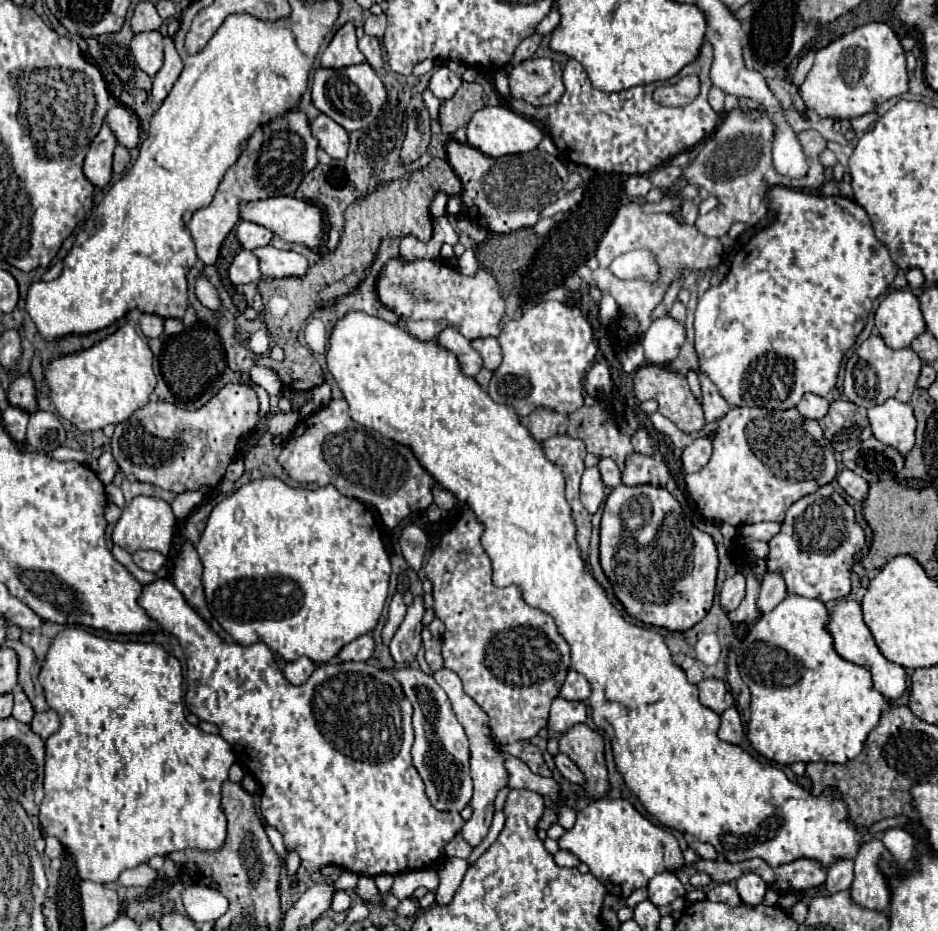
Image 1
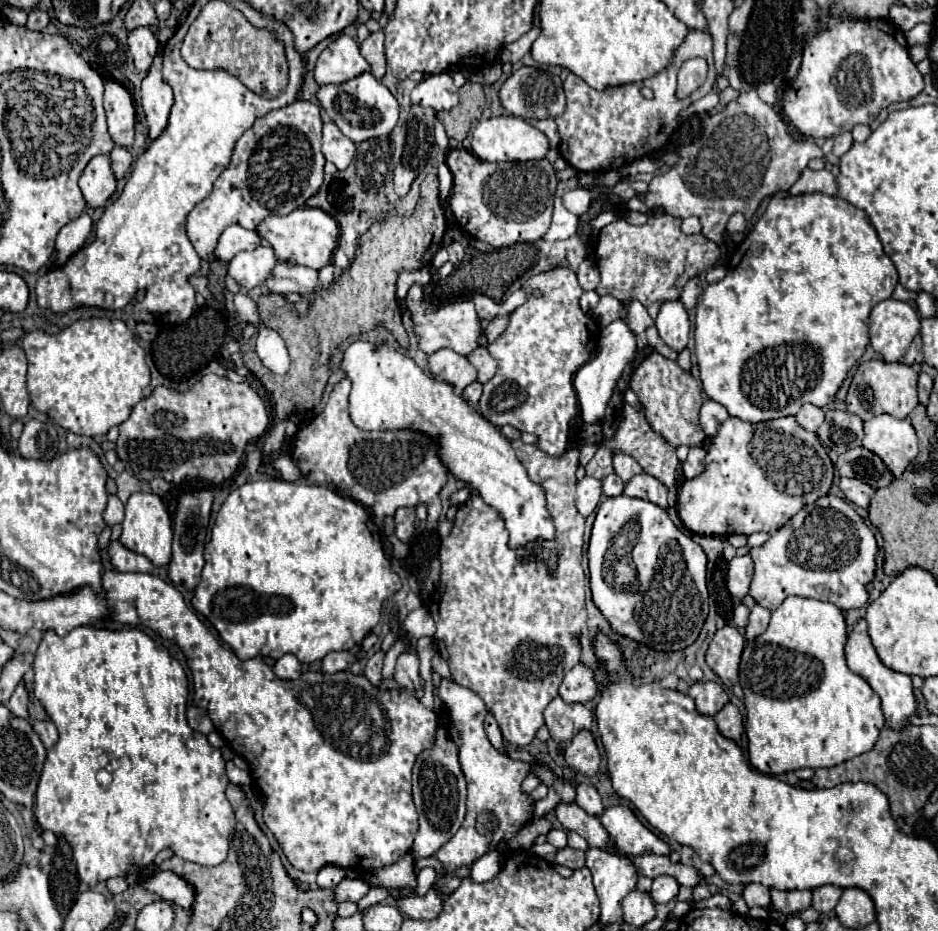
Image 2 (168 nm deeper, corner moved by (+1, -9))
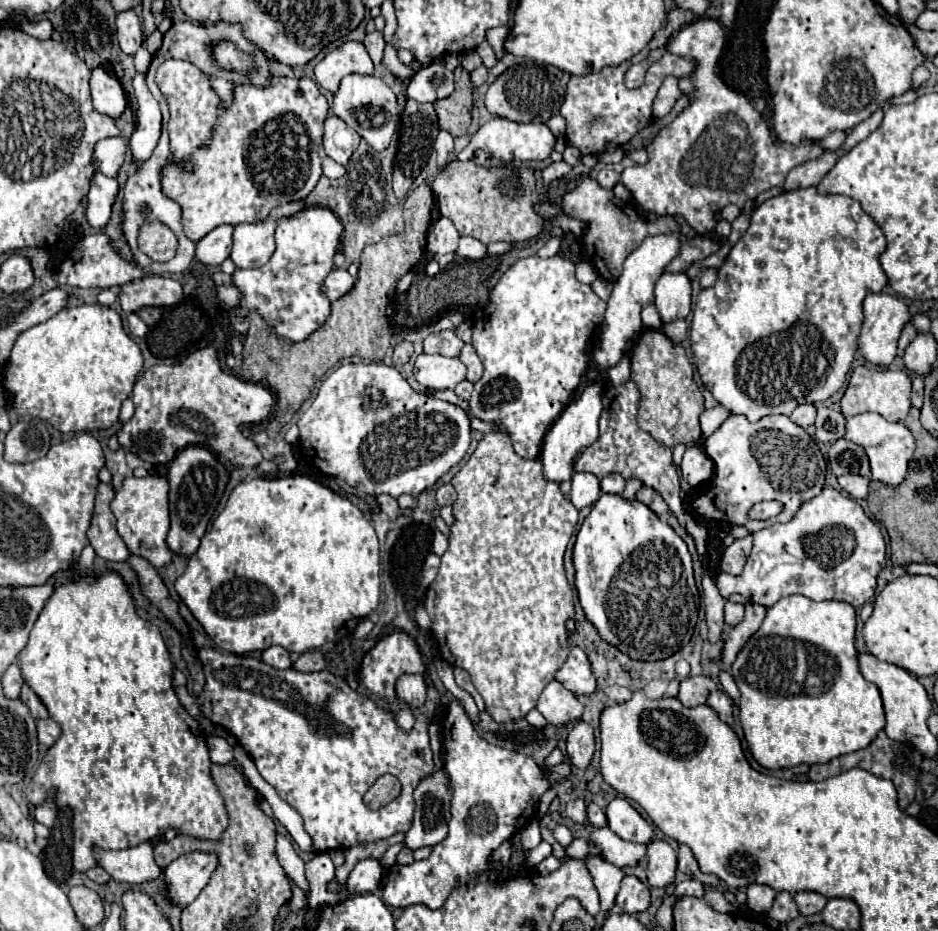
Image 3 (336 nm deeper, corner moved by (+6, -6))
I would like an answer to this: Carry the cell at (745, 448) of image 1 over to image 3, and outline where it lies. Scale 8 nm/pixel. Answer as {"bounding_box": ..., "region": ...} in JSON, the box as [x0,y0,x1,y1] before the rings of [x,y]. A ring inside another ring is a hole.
{"bounding_box":[690,414,826,532],"region":[[[730,414],[724,424],[706,438],[704,450],[714,462],[714,476],[706,494],[690,500],[694,514],[704,520],[744,526],[750,532],[758,532],[776,522],[788,522],[802,502],[818,496],[824,488],[826,460],[806,430],[788,416],[764,416],[758,422],[748,422],[744,416]],[[770,500],[782,504],[778,516],[768,520],[748,518],[754,504]]]}

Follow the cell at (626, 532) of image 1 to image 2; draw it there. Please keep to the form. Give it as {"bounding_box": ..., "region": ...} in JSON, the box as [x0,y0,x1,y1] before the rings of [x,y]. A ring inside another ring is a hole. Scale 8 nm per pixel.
{"bounding_box":[587,495,709,651],"region":[[[627,495],[607,497],[597,509],[587,557],[593,603],[615,633],[655,651],[681,651],[695,643],[709,611],[709,595],[705,585],[707,555],[691,537],[673,525],[665,509],[653,505],[651,501],[633,499]]]}

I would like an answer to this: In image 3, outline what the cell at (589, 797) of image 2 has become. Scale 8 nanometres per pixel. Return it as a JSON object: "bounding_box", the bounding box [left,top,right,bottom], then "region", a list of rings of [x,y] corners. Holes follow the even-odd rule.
{"bounding_box":[588,802,606,826],"region":[[[594,802],[588,804],[588,822],[592,826],[606,826],[606,814],[604,814],[604,810],[598,804],[594,804]]]}

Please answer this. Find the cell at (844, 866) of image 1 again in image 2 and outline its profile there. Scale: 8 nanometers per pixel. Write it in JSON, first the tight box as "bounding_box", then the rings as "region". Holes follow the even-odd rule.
{"bounding_box":[811,885,843,913],"region":[[[823,885],[823,887],[817,887],[813,889],[813,901],[811,901],[811,907],[819,913],[829,913],[835,909],[839,897],[841,897],[843,889],[841,887],[835,887],[835,885]]]}

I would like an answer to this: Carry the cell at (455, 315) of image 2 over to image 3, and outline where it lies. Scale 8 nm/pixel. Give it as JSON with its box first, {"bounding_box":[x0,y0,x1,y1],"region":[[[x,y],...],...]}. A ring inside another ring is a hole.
{"bounding_box":[424,330,464,356],"region":[[[444,330],[438,334],[430,334],[424,340],[426,354],[442,354],[442,356],[460,356],[464,342],[456,336],[454,330]]]}

